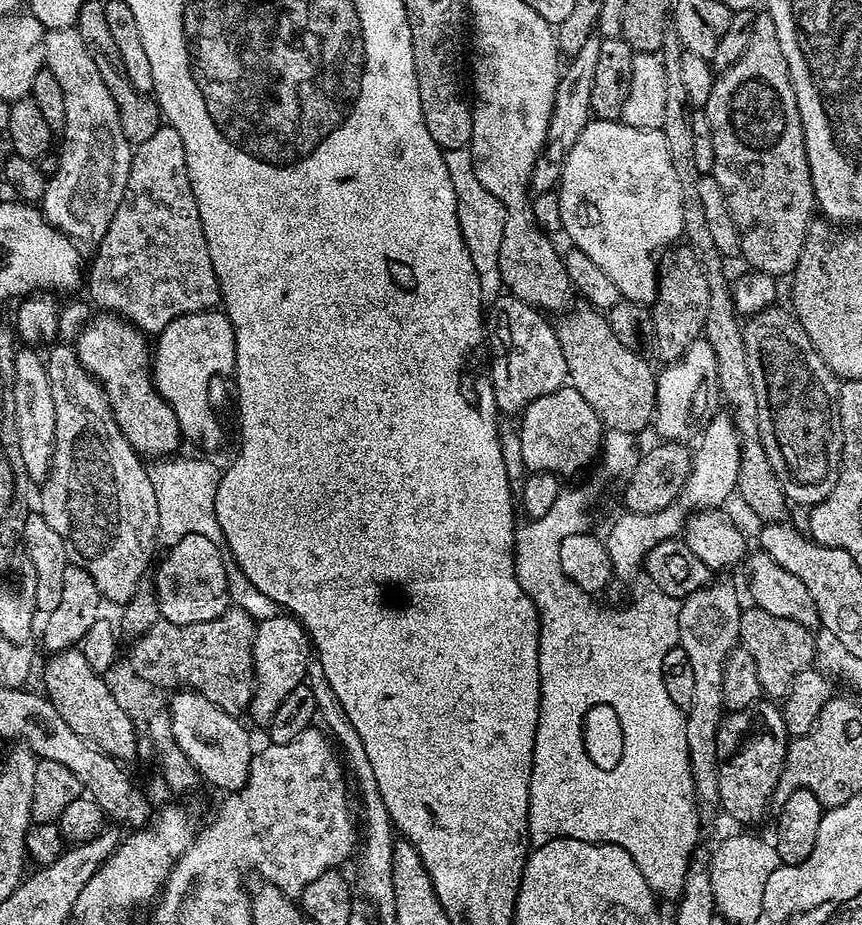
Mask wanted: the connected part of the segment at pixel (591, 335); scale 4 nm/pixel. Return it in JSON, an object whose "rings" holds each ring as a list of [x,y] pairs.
{"rings":[[[580,306],[577,312],[569,311],[561,315],[560,321],[555,321],[556,337],[562,346],[562,358],[566,358],[566,370],[568,371],[568,384],[582,398],[594,414],[604,423],[605,429],[626,430],[627,432],[643,433],[644,427],[653,423],[656,414],[656,378],[657,373],[652,372],[650,365],[644,361],[645,357],[638,352],[626,350],[618,338],[614,338],[614,330],[610,330],[607,315],[603,311],[591,306]]]}

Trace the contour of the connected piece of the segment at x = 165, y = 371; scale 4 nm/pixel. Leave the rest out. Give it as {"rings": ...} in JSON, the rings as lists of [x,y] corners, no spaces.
{"rings":[[[223,310],[195,312],[174,318],[154,340],[154,359],[152,362],[152,379],[156,382],[156,391],[160,393],[180,422],[180,430],[185,441],[205,448],[205,453],[212,454],[224,440],[224,428],[212,409],[212,379],[215,376],[231,377],[236,370],[236,339],[234,326]]]}

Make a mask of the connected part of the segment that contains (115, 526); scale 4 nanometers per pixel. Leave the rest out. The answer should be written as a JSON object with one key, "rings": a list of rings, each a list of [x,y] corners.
{"rings":[[[71,343],[58,345],[52,353],[47,353],[46,363],[48,366],[48,377],[50,378],[50,395],[54,398],[54,458],[52,459],[52,468],[48,471],[48,479],[39,485],[40,508],[38,508],[38,512],[39,515],[46,518],[46,522],[50,522],[50,526],[56,531],[58,538],[62,538],[62,542],[66,542],[68,563],[82,566],[82,570],[86,570],[86,574],[90,574],[90,578],[94,578],[94,586],[98,586],[101,597],[105,601],[113,600],[117,606],[123,606],[135,594],[139,580],[149,571],[148,563],[152,560],[152,551],[158,548],[157,532],[159,530],[159,520],[155,490],[148,477],[148,468],[145,461],[140,453],[133,450],[130,442],[126,442],[126,438],[114,418],[112,408],[108,405],[104,388],[82,366],[82,362],[76,356],[75,347]]]}

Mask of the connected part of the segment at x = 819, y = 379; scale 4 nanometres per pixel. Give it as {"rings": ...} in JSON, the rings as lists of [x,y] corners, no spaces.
{"rings":[[[778,307],[764,308],[760,312],[749,315],[743,321],[746,358],[750,362],[750,378],[754,386],[754,394],[758,398],[758,430],[760,431],[760,441],[766,450],[766,458],[770,458],[770,466],[774,470],[784,495],[788,497],[789,501],[793,505],[804,504],[803,506],[811,506],[826,499],[838,482],[840,463],[842,462],[842,442],[844,441],[844,431],[842,430],[842,422],[838,414],[838,394],[840,393],[841,381],[829,370],[826,362],[822,362],[822,358],[814,350],[814,346],[806,334],[806,330],[802,330],[802,326],[797,322],[795,315],[787,307],[784,307],[785,309]]]}

